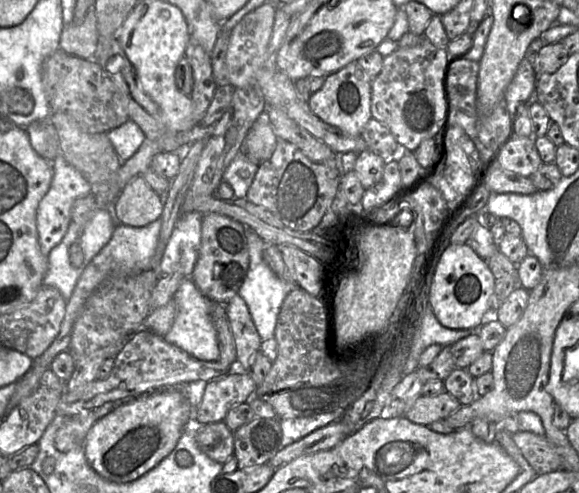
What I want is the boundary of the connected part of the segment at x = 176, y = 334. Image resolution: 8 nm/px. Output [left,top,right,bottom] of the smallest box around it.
[164,278,219,361]

